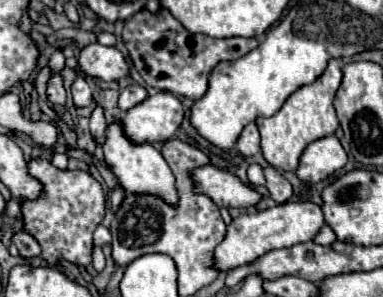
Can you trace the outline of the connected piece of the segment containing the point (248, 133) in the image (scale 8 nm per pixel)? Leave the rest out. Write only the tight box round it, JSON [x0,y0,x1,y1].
[237,124,261,158]

